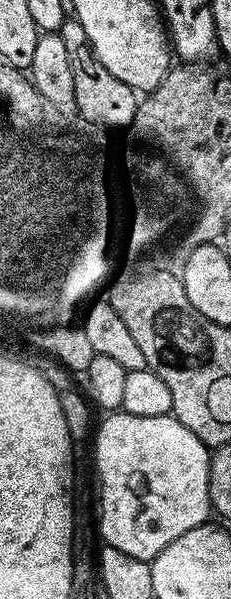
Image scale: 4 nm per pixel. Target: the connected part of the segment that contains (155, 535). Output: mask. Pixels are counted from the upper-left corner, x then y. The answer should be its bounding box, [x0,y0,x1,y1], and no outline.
[95,410,213,562]

